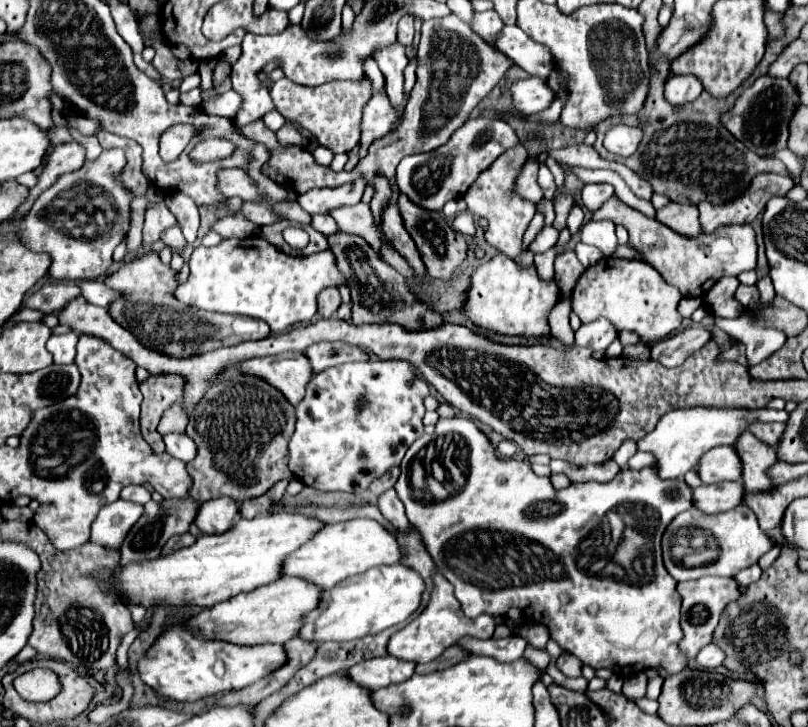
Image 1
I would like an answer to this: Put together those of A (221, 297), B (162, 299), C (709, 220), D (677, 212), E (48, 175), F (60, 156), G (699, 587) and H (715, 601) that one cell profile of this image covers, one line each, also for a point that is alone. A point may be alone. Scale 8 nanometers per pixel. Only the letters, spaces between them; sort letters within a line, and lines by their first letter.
A
B
C
D
E F
G H

